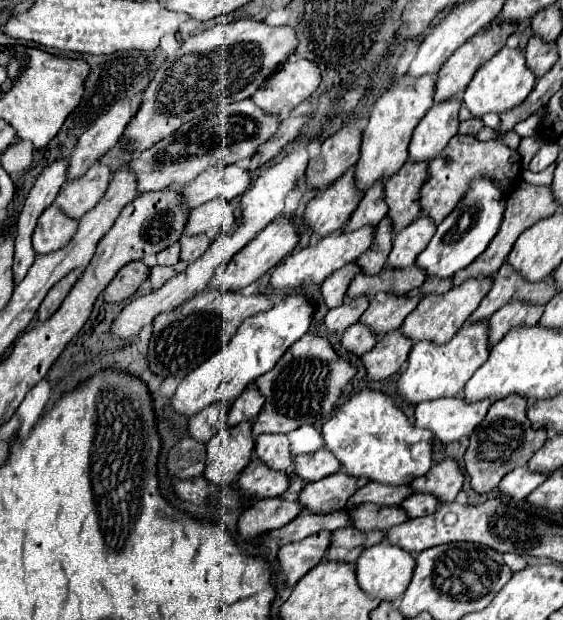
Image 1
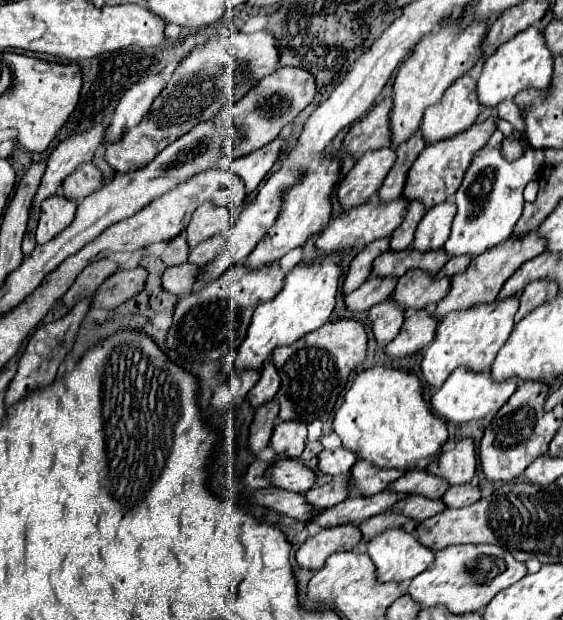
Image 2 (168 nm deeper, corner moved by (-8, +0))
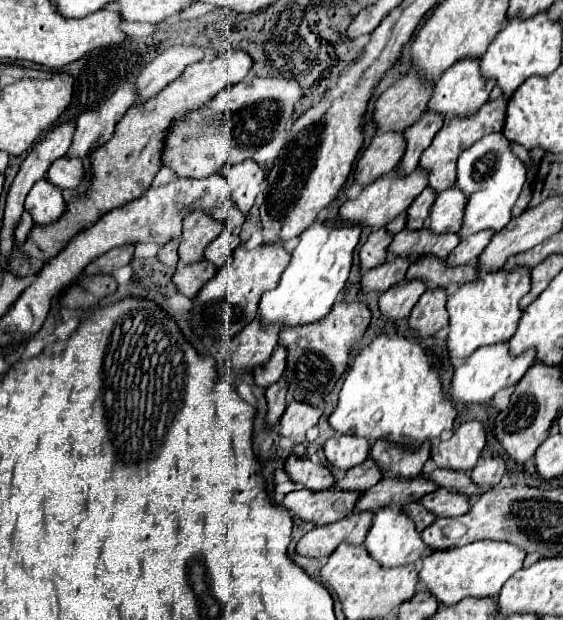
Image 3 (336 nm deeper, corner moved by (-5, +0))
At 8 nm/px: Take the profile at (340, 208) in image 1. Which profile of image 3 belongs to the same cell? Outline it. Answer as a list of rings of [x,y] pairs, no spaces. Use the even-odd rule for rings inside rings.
[[[378,132],[370,146],[364,150],[362,158],[358,160],[356,166],[356,182],[360,186],[366,186],[374,182],[374,178],[388,174],[394,170],[406,150],[406,140],[404,134],[396,132]]]

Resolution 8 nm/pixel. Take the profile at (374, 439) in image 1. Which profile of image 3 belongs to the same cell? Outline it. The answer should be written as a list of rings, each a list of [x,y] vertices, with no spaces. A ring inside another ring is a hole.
[[[378,332],[376,338],[370,344],[362,346],[360,352],[354,356],[354,362],[340,390],[338,408],[330,416],[330,424],[338,434],[364,436],[372,442],[394,436],[400,436],[404,442],[424,442],[440,438],[446,428],[452,430],[454,418],[456,418],[456,406],[450,404],[450,400],[446,398],[440,382],[440,372],[432,364],[426,348],[420,342],[408,340],[400,334]]]

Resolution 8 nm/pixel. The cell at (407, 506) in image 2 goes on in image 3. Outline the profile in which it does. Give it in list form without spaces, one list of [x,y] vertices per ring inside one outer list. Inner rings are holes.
[[[438,488],[436,492],[430,492],[422,496],[420,504],[428,510],[432,510],[438,518],[440,516],[464,516],[470,510],[470,500],[466,496],[460,496],[458,492],[450,492],[448,488]]]

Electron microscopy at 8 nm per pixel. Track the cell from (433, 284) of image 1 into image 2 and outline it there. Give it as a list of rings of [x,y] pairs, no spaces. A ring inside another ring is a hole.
[[[471,256],[451,258],[451,260],[441,268],[441,276],[451,278],[451,276],[455,276],[455,274],[461,274],[461,272],[465,272],[465,268],[467,268],[467,264],[469,264],[469,262],[471,262]]]

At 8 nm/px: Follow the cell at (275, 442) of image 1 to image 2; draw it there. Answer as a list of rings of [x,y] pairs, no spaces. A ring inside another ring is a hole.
[[[281,422],[275,426],[271,436],[271,448],[277,456],[297,460],[305,448],[307,426],[301,422]]]

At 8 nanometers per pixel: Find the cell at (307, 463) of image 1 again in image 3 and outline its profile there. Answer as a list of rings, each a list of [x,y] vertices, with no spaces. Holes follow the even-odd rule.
[[[340,436],[340,438],[330,438],[324,444],[324,454],[334,468],[346,472],[362,464],[368,458],[370,448],[372,442],[362,440],[360,436]]]

